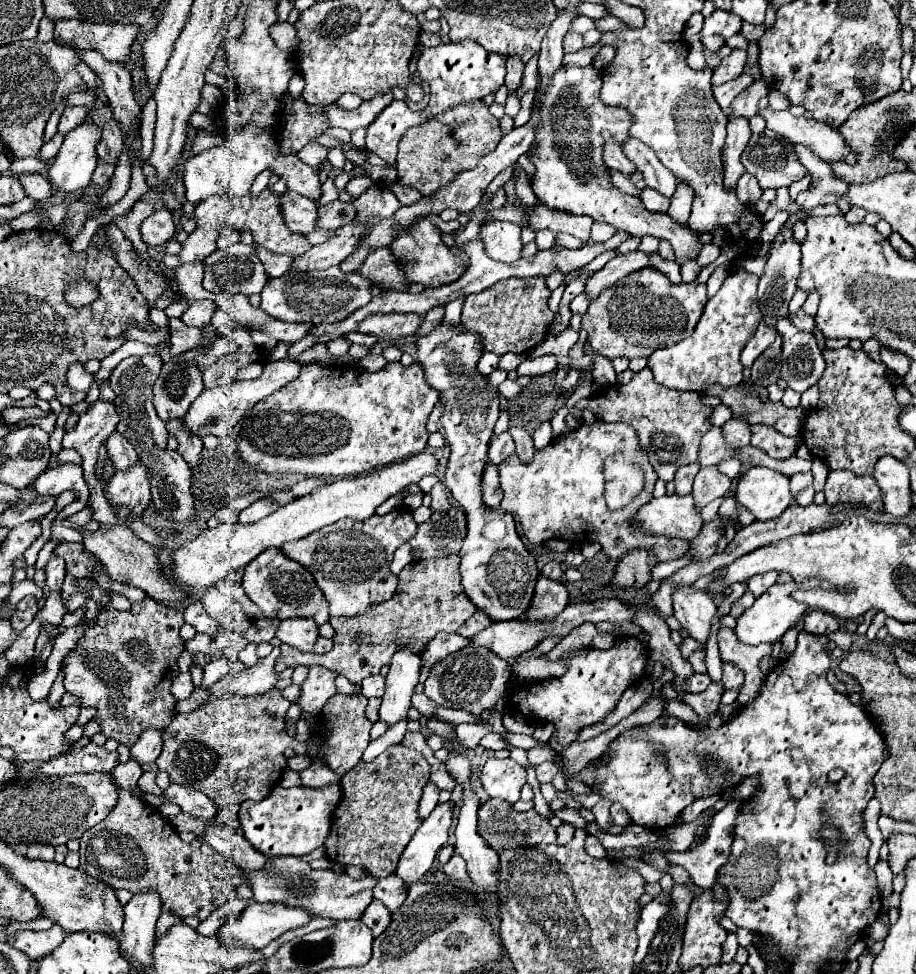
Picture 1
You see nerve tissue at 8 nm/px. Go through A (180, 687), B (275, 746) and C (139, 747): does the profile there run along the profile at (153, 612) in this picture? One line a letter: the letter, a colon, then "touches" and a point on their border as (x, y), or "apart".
A: touches (176, 677)
B: touches (170, 722)
C: touches (143, 733)

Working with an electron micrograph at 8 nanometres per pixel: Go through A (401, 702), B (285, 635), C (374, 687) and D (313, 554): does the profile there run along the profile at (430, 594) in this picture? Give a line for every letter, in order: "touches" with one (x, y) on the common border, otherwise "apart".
A: touches (399, 650)
B: touches (295, 649)
C: touches (368, 676)
D: touches (371, 603)

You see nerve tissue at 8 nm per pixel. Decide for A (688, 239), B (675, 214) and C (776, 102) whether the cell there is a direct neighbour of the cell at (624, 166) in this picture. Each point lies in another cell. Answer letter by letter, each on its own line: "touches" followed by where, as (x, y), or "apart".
A: touches (603, 143)
B: apart
C: apart

